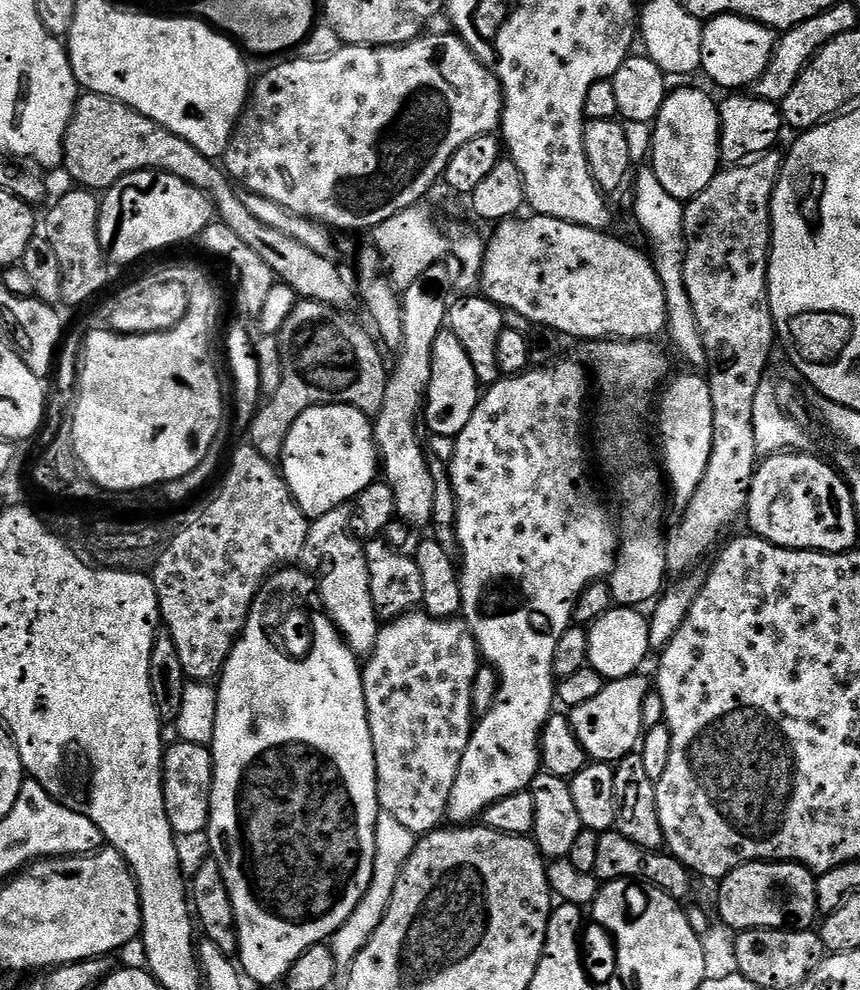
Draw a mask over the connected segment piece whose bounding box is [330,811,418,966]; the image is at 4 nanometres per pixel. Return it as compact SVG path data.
M381 811L380 816L376 819L374 874L368 892L362 898L362 902L358 902L354 914L350 914L350 918L346 918L344 925L330 938L330 947L337 965L351 966L354 958L358 958L358 954L362 954L366 942L370 942L370 938L374 938L374 930L378 930L388 909L390 898L394 894L398 874L402 874L402 866L406 866L410 854L416 849L417 839L418 837L413 832L406 830L406 826L402 826L402 822L398 822L398 818Z

